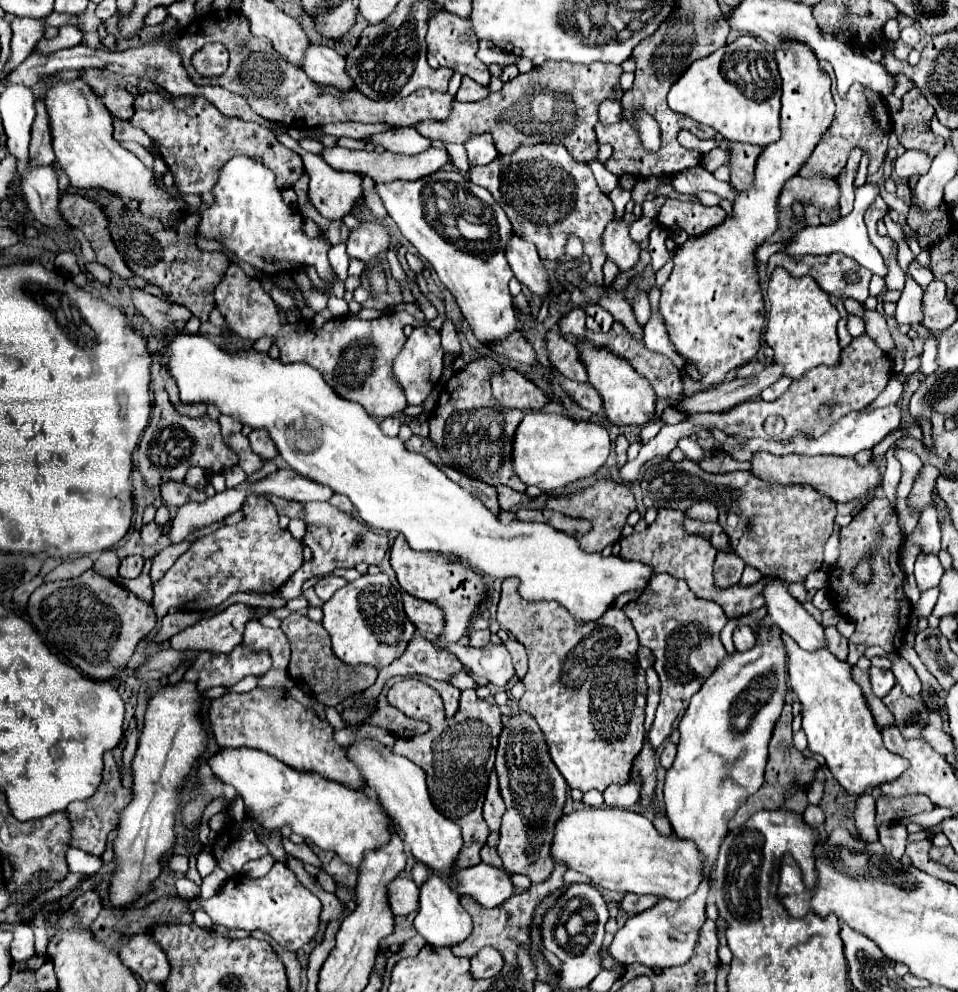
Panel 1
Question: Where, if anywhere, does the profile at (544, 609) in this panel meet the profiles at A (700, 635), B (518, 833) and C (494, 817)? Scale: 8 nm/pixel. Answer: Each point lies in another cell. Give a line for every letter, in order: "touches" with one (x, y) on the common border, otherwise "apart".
A: touches (632, 625)
B: touches (547, 745)
C: apart

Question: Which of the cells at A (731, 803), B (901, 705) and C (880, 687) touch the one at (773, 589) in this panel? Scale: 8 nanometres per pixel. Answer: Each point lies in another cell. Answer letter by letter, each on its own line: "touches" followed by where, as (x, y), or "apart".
A: touches (778, 627)
B: apart
C: apart

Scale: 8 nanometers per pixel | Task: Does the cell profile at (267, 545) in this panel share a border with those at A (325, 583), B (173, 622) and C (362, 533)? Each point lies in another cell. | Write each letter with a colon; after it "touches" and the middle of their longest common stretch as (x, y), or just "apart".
A: apart
B: touches (190, 611)
C: touches (292, 575)

